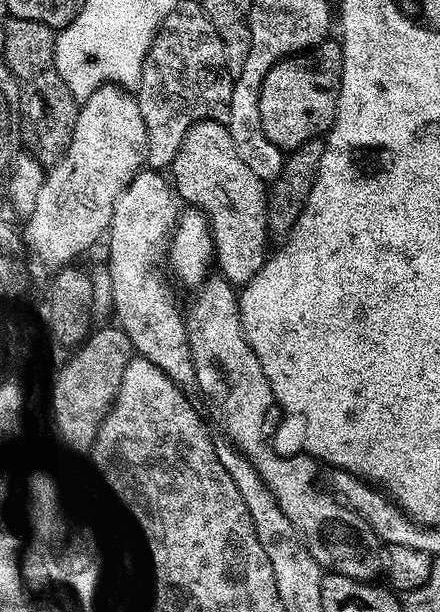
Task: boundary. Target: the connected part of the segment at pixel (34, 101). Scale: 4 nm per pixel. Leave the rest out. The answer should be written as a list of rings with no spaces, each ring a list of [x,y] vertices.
[[[55,68],[42,71],[23,82],[20,91],[20,139],[41,165],[55,165],[66,147],[70,147],[74,123],[79,114],[78,98],[72,94],[70,87],[66,87],[62,75],[58,75]]]

